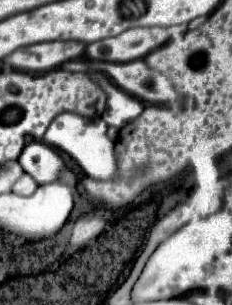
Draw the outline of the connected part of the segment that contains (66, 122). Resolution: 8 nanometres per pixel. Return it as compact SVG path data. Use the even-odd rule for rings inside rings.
M62 113L50 123L42 141L46 145L52 145L52 147L68 153L90 179L112 181L114 177L118 177L118 165L116 165L116 155L114 155L114 143L106 137L106 129L108 127L100 117L84 119L74 113Z

